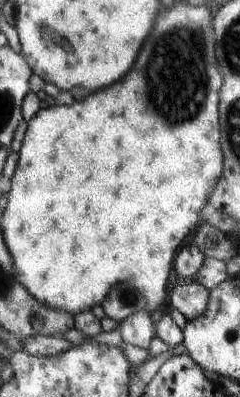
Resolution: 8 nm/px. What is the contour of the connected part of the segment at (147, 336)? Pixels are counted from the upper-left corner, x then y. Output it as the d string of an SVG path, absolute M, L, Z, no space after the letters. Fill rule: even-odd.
M142 310L118 323L124 344L148 350L151 347L155 326L152 324L150 313Z

